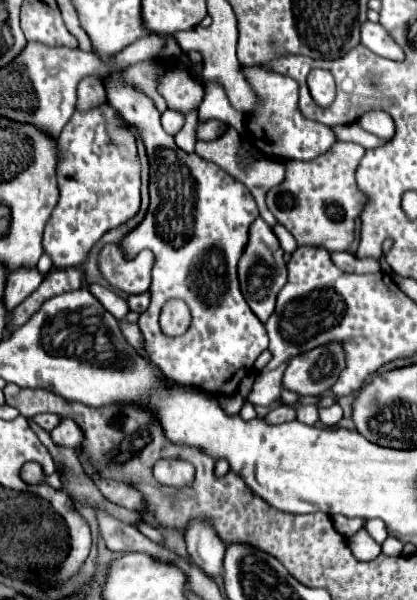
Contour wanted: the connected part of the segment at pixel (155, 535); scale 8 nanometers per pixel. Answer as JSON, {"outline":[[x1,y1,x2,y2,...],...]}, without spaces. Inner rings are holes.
{"outline":[[144,521,136,523,136,529,140,529,140,531,142,531,142,535,146,535,150,541,156,541,156,543,160,543,160,541,162,541,162,533,160,533,158,529,150,527,150,525,148,525,148,523,144,523]]}

